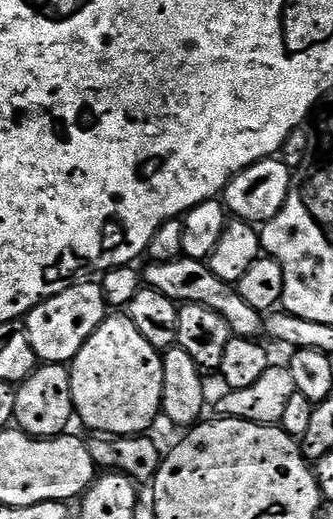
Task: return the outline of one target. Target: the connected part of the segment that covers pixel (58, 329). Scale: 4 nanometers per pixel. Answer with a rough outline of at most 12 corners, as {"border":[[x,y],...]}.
{"border":[[68,284],[27,313],[40,362],[67,365],[109,316],[102,284]]}

